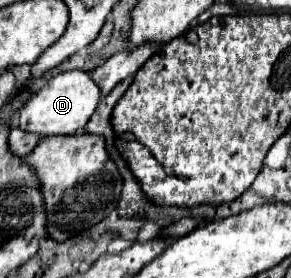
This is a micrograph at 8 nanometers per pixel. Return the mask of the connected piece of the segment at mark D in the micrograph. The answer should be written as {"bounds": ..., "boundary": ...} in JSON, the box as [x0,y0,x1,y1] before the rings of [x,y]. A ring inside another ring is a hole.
{"bounds":[20,70,100,136],"boundary":[[[68,70],[54,78],[48,78],[36,92],[32,92],[30,100],[20,110],[20,128],[38,132],[40,136],[52,136],[52,134],[76,134],[78,130],[84,130],[92,114],[96,112],[96,106],[100,102],[100,88],[90,78],[90,72],[86,70]]]}

